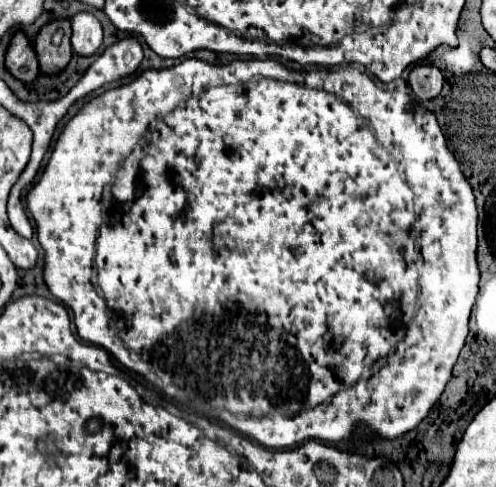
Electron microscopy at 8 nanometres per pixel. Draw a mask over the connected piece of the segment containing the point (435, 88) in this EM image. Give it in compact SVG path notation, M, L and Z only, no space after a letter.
M418 65L410 71L408 83L412 87L412 93L416 99L420 101L428 101L440 95L442 91L442 83L444 77L440 73L438 67L426 67L426 65Z

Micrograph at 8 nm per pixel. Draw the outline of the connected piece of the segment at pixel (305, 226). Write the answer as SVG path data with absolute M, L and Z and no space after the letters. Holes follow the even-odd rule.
M186 59L170 69L144 71L132 83L122 85L118 89L110 89L104 95L92 99L76 113L76 117L68 121L68 125L64 127L62 135L56 141L56 149L52 151L52 157L42 173L42 179L28 193L28 211L36 221L38 241L46 251L44 281L50 293L66 307L72 309L76 331L84 341L96 343L98 347L106 349L128 369L144 377L156 377L156 387L166 391L174 401L190 409L196 409L202 415L206 415L208 411L208 417L222 419L242 435L252 437L264 447L274 447L274 449L296 447L310 439L318 439L326 443L350 443L358 423L364 423L372 433L382 435L386 439L396 439L406 431L414 429L428 415L432 405L442 395L448 379L452 377L452 367L468 335L468 319L478 293L478 281L480 281L480 269L476 263L478 213L476 213L474 193L462 173L460 163L448 151L446 139L440 131L436 117L424 107L412 105L408 93L396 88L393 82L376 83L374 79L370 79L366 73L358 71L352 65L340 65L334 69L292 71L274 59L232 61L224 67L210 65L198 59ZM362 115L372 123L376 139L374 133L370 131L370 123L366 123ZM122 153L130 153L130 155L124 159L122 167L118 169ZM110 181L112 181L110 185L112 201L104 201L102 207L100 202L103 200L104 187ZM418 231L420 231L422 265L418 255ZM374 279L376 283L380 281L380 293L374 291ZM416 295L418 295L418 311L414 313L414 319L410 321L410 325L406 327L406 335L402 337L402 311L406 311L406 317L412 317ZM254 327L256 327L256 345L254 341L250 341L250 337L246 339L246 335L254 335Z

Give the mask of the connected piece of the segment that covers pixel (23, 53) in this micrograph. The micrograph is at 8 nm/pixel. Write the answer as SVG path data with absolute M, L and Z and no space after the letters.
M16 33L8 55L6 55L6 69L10 71L12 77L20 79L22 83L34 83L38 77L38 61L36 61L36 53L30 47L28 39L24 37L24 33Z

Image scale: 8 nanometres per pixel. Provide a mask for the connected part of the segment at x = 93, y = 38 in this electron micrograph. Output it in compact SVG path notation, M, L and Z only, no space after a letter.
M78 13L72 19L72 49L76 55L96 55L102 45L102 27L90 13Z

